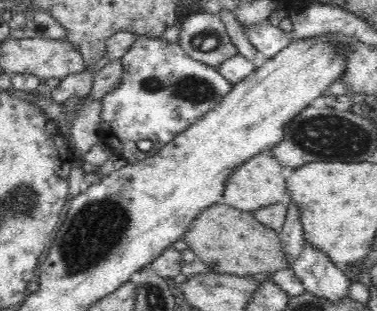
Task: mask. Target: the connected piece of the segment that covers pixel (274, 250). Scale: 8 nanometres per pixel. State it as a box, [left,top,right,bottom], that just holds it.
[183,202,291,277]

